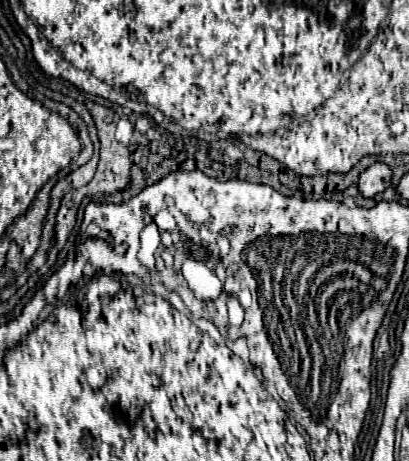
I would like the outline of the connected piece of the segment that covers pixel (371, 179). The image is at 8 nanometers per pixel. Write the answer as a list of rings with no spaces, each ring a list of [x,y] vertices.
[[[374,163],[360,173],[358,189],[362,197],[374,197],[392,185],[392,169],[386,163]]]

